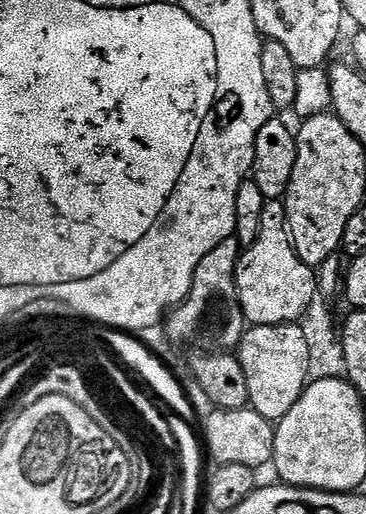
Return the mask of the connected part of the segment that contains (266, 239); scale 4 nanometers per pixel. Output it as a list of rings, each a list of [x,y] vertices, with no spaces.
[[[265,200],[262,231],[258,231],[258,239],[241,252],[236,282],[238,299],[249,326],[299,322],[311,301],[318,297],[317,270],[298,259],[298,251],[292,246],[292,237],[288,234],[288,216],[283,200]]]

